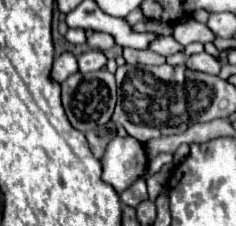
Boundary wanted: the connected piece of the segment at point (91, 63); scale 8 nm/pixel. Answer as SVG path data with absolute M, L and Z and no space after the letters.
M91 49L91 51L83 53L83 55L79 55L77 61L79 61L79 71L87 73L87 71L99 71L101 67L105 67L107 57L105 57L105 53Z

